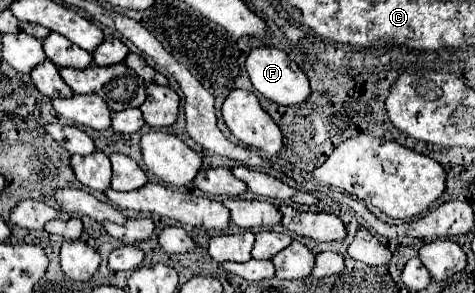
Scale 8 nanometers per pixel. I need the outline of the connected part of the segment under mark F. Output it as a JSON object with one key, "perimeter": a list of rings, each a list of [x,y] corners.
{"perimeter":[[[260,45],[250,51],[246,59],[246,71],[250,75],[250,81],[258,93],[262,93],[266,99],[278,103],[278,105],[300,105],[310,97],[310,81],[304,75],[304,71],[288,59],[288,55],[280,49]]]}

